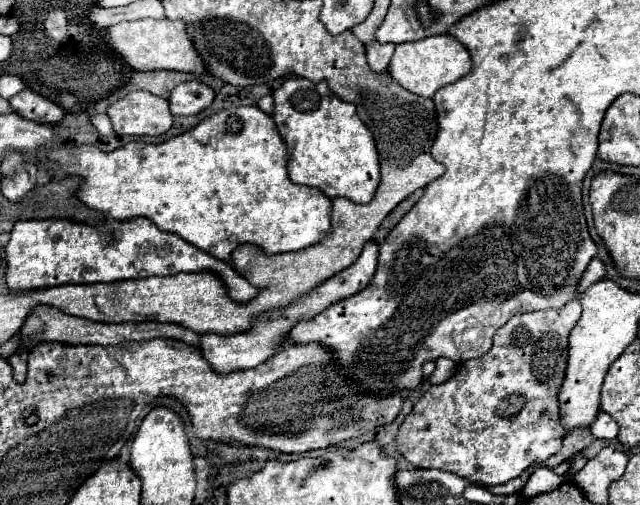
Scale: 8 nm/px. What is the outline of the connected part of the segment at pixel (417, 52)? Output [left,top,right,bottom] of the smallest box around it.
[389,34,471,98]

